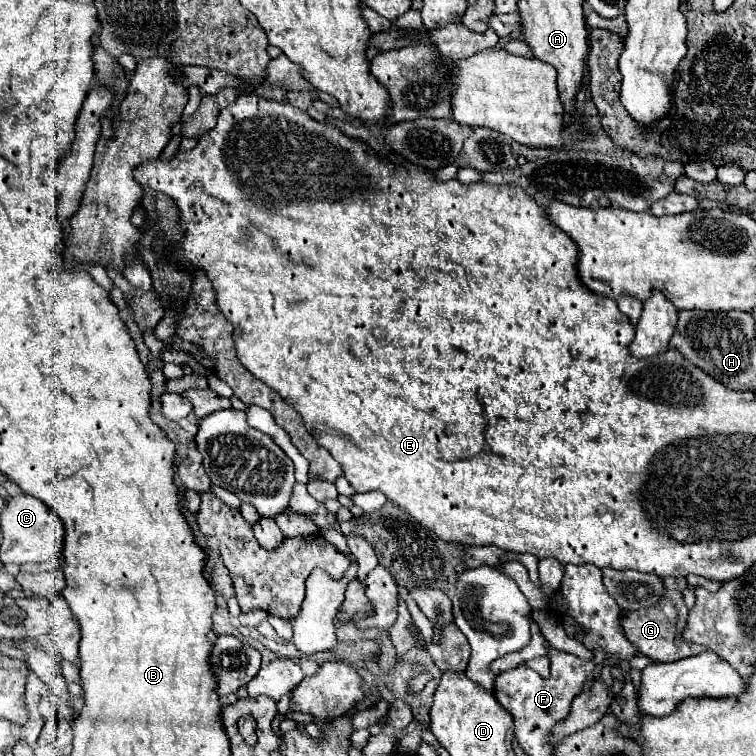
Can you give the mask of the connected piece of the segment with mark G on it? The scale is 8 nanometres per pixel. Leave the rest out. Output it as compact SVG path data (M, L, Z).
M664 592L662 600L646 610L634 610L634 612L626 612L626 616L622 616L620 624L624 630L624 636L628 638L628 642L646 658L650 658L652 662L676 662L694 654L700 654L700 646L696 644L688 644L680 638L684 626L686 626L686 616L688 610L684 606L682 594L680 592Z

